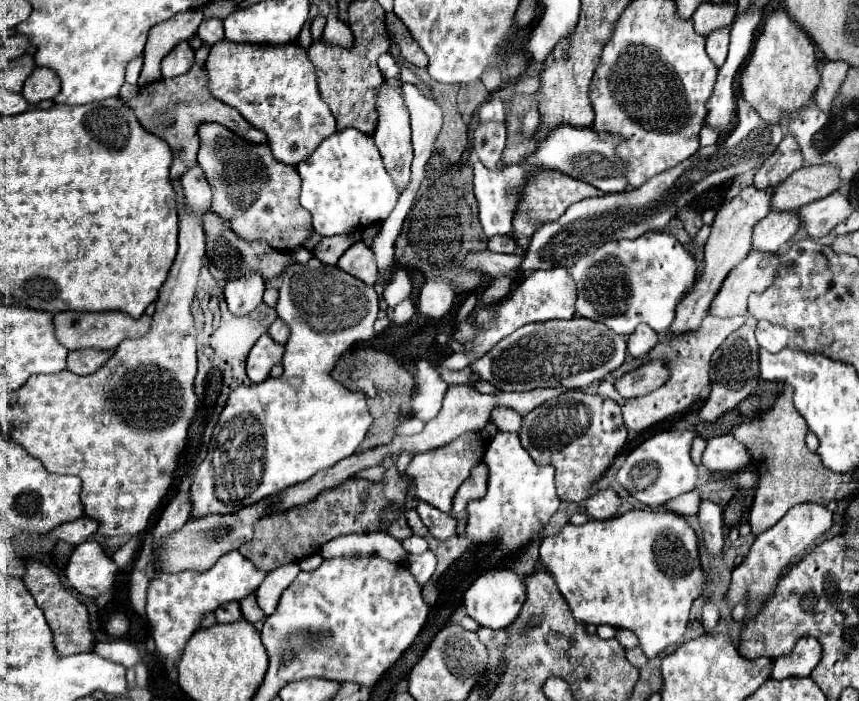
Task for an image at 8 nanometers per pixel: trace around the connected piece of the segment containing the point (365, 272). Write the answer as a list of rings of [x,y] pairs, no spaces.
[[[357,241],[353,243],[339,259],[337,263],[339,269],[343,269],[345,273],[361,279],[365,285],[375,285],[379,271],[377,271],[377,263],[375,263],[375,253],[363,243]]]

